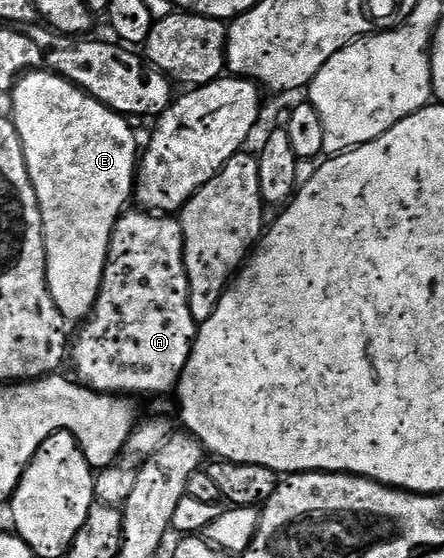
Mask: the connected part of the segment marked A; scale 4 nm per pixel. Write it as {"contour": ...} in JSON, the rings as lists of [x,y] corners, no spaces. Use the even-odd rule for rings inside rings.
{"contour":[[[137,211],[138,213],[123,212],[114,225],[114,230],[110,236],[110,246],[108,247],[108,259],[104,267],[102,276],[102,286],[100,295],[94,304],[94,310],[86,318],[82,329],[78,333],[78,338],[72,341],[72,361],[74,357],[74,369],[77,380],[85,385],[87,389],[94,389],[97,393],[112,393],[115,395],[135,395],[134,393],[166,393],[177,386],[182,377],[184,367],[192,355],[194,340],[198,337],[199,322],[195,321],[190,304],[188,303],[188,275],[184,267],[184,235],[182,234],[182,223],[177,216],[159,215],[153,211]]]}

